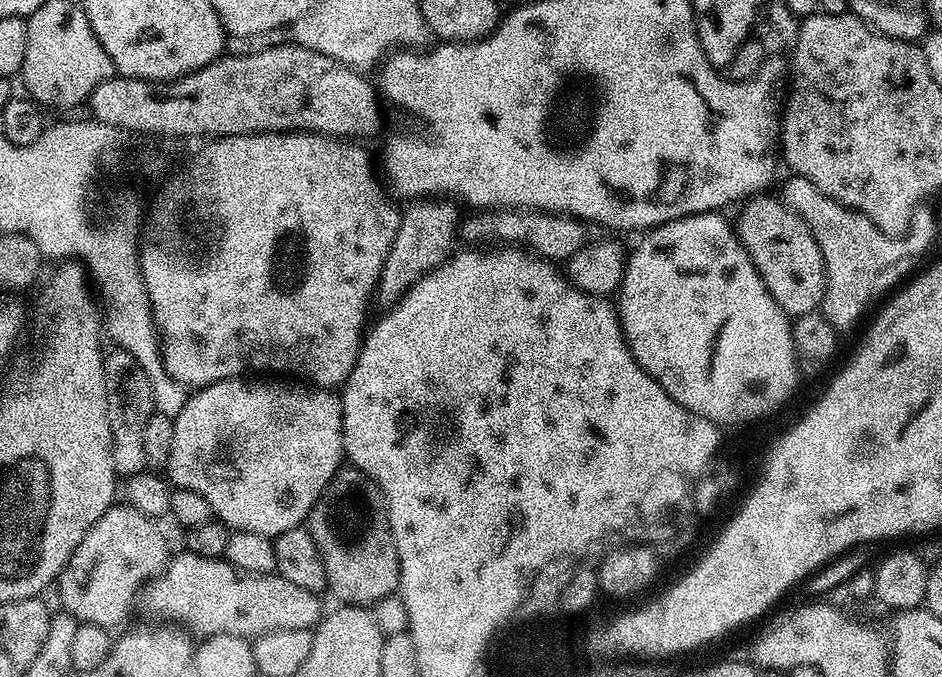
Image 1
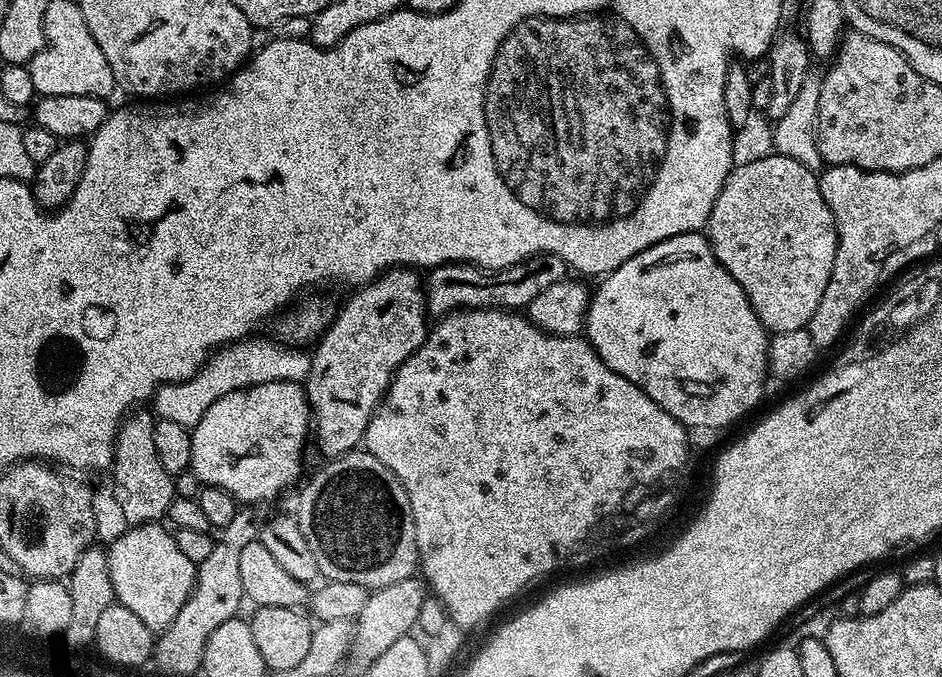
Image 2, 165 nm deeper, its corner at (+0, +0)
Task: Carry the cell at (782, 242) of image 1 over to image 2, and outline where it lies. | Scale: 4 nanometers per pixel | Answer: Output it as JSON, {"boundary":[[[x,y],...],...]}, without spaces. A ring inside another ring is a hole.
{"boundary":[[[767,154],[757,160],[735,165],[724,179],[722,190],[714,202],[712,212],[708,215],[706,235],[718,262],[722,262],[722,266],[732,275],[734,282],[738,282],[738,286],[742,286],[750,306],[756,311],[758,318],[764,323],[764,327],[769,333],[789,332],[808,327],[810,318],[814,318],[814,310],[818,310],[818,302],[822,302],[822,294],[826,294],[826,282],[830,282],[830,274],[834,270],[834,258],[836,257],[836,223],[822,198],[820,182],[813,169],[779,154]]]}

